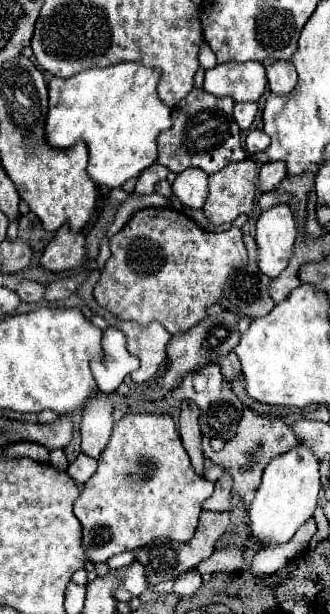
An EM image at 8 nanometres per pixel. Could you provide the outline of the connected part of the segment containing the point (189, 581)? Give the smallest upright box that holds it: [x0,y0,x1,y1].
[174,571,202,597]

